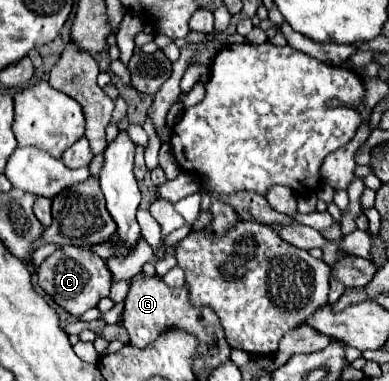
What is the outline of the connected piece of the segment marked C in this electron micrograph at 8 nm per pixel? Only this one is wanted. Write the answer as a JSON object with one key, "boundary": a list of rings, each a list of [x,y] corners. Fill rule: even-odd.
{"boundary":[[[60,246],[54,254],[50,254],[42,266],[38,268],[38,286],[66,312],[80,316],[86,310],[94,308],[100,298],[110,294],[112,276],[108,274],[108,266],[104,260],[86,248],[78,246]]]}

